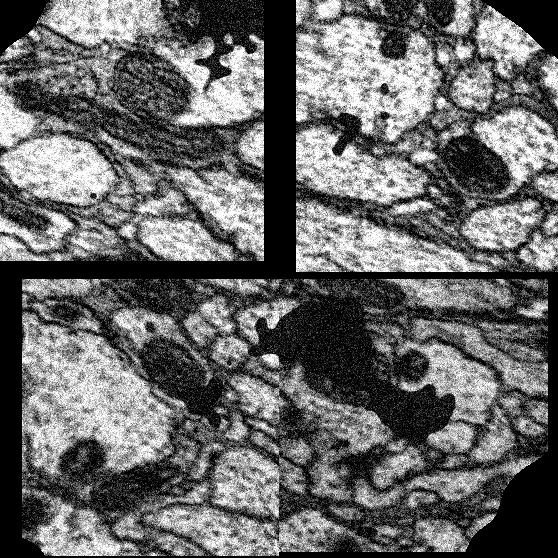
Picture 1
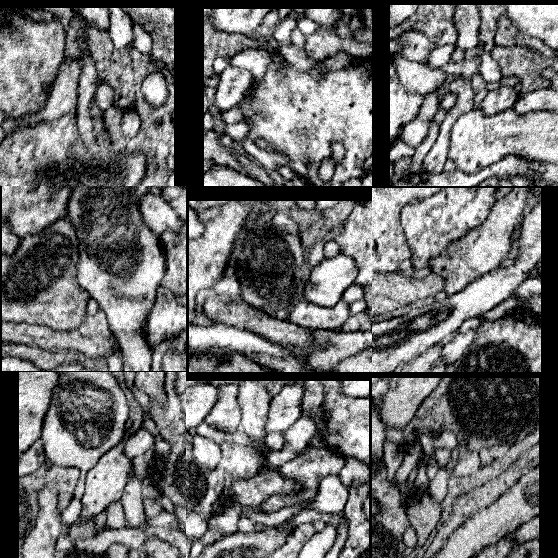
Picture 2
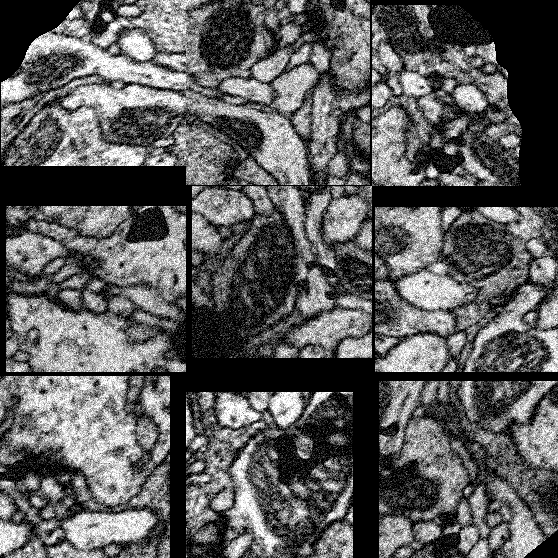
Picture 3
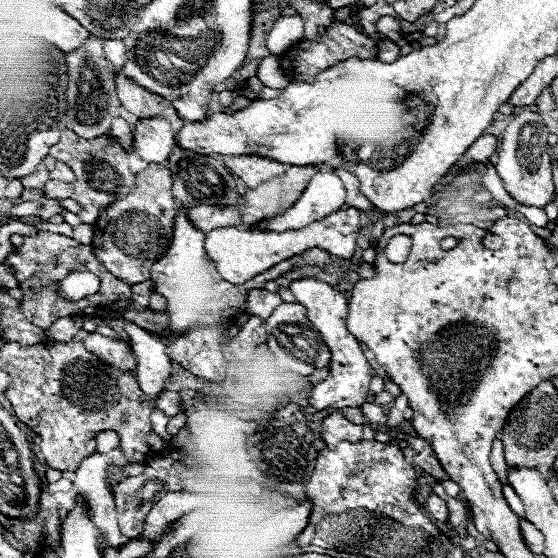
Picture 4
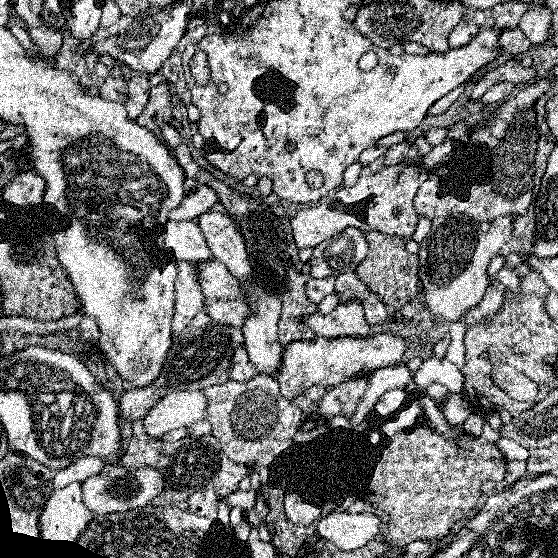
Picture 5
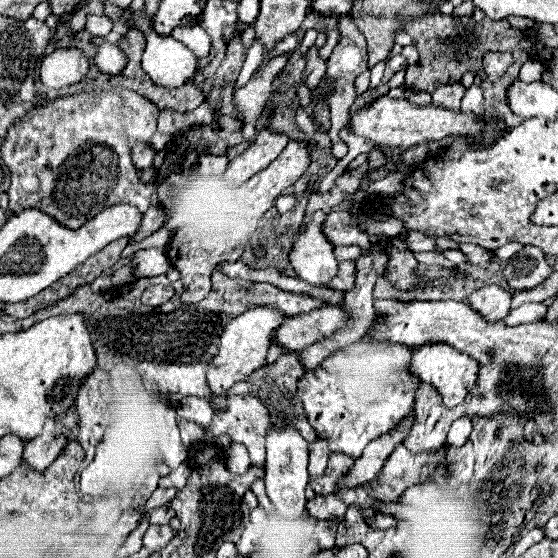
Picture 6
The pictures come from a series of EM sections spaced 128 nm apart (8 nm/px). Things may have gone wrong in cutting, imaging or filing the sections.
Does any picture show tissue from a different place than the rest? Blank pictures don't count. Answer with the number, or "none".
1

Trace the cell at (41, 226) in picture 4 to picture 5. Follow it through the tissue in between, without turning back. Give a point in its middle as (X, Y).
(264, 557)

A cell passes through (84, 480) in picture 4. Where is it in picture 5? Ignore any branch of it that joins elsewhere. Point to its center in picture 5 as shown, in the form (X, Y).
(546, 425)

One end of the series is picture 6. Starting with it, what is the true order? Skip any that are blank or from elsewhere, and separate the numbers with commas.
6, 2, 3, 5, 4

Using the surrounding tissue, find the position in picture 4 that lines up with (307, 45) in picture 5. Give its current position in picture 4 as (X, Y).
(516, 344)

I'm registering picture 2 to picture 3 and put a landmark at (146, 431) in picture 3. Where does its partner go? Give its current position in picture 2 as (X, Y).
(253, 111)

